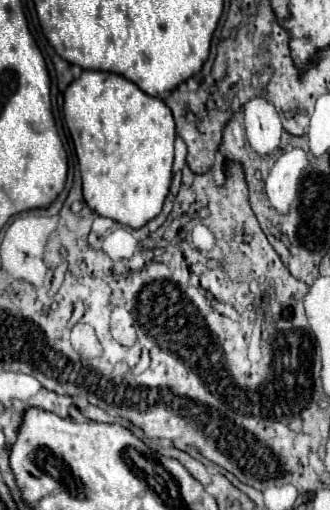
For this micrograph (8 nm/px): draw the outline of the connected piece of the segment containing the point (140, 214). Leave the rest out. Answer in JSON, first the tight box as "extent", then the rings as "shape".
{"extent":[64,71,176,229],"shape":[[[82,71],[64,93],[64,119],[74,142],[88,207],[132,229],[154,219],[162,211],[172,181],[176,127],[168,105],[146,95],[122,75]]]}

